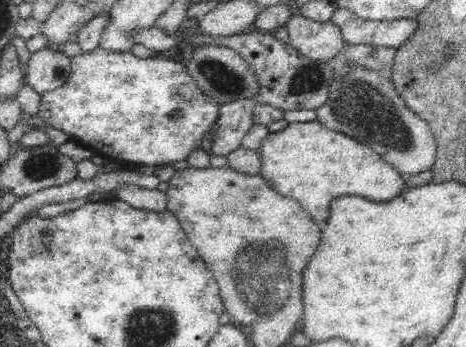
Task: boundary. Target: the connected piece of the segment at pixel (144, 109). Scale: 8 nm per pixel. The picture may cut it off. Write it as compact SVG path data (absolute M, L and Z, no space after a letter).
M96 47L87 53L80 53L71 59L71 74L69 80L58 90L52 90L48 94L44 94L41 97L40 113L39 116L44 120L57 128L70 134L71 140L76 142L84 142L92 148L94 154L100 154L105 156L111 162L121 164L172 164L172 162L178 162L178 160L185 160L188 154L200 144L202 136L212 130L212 124L214 120L219 118L219 108L210 97L205 96L194 83L194 80L189 76L189 72L186 69L185 63L179 63L174 61L172 58L139 58L134 56L132 53L112 53L108 52L100 47Z

